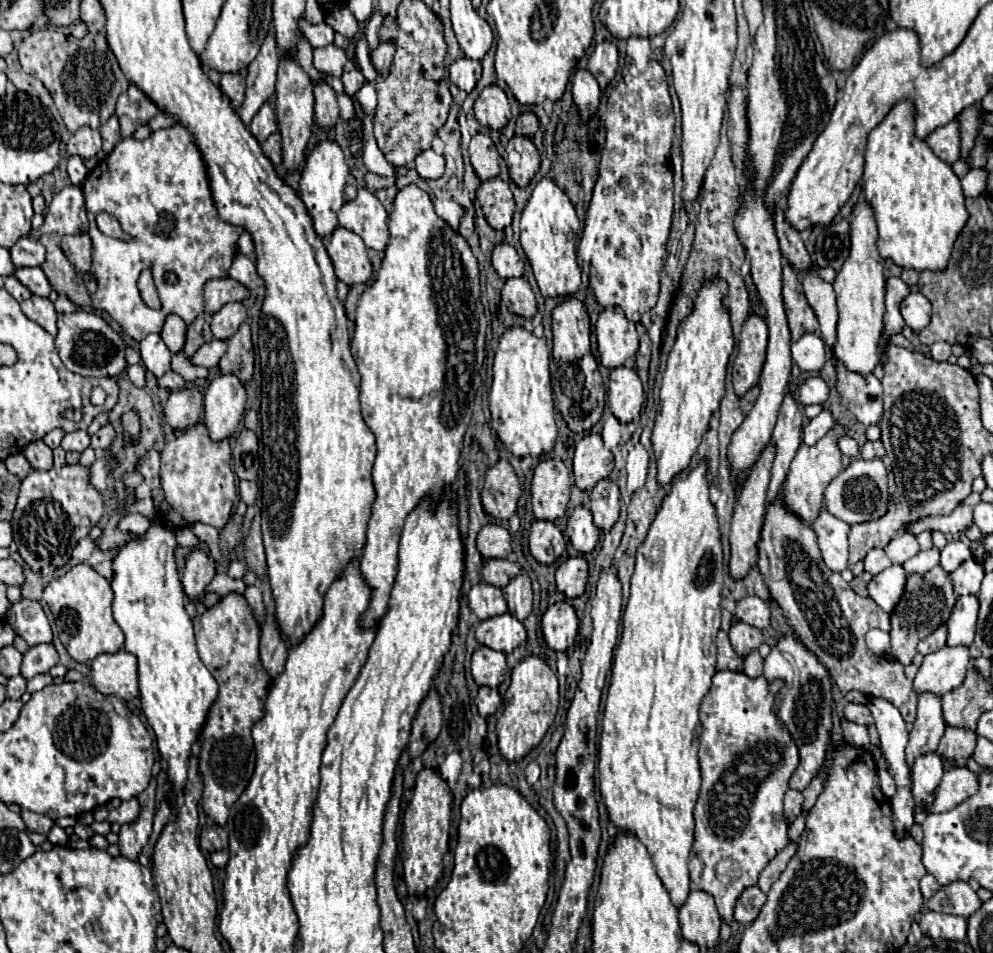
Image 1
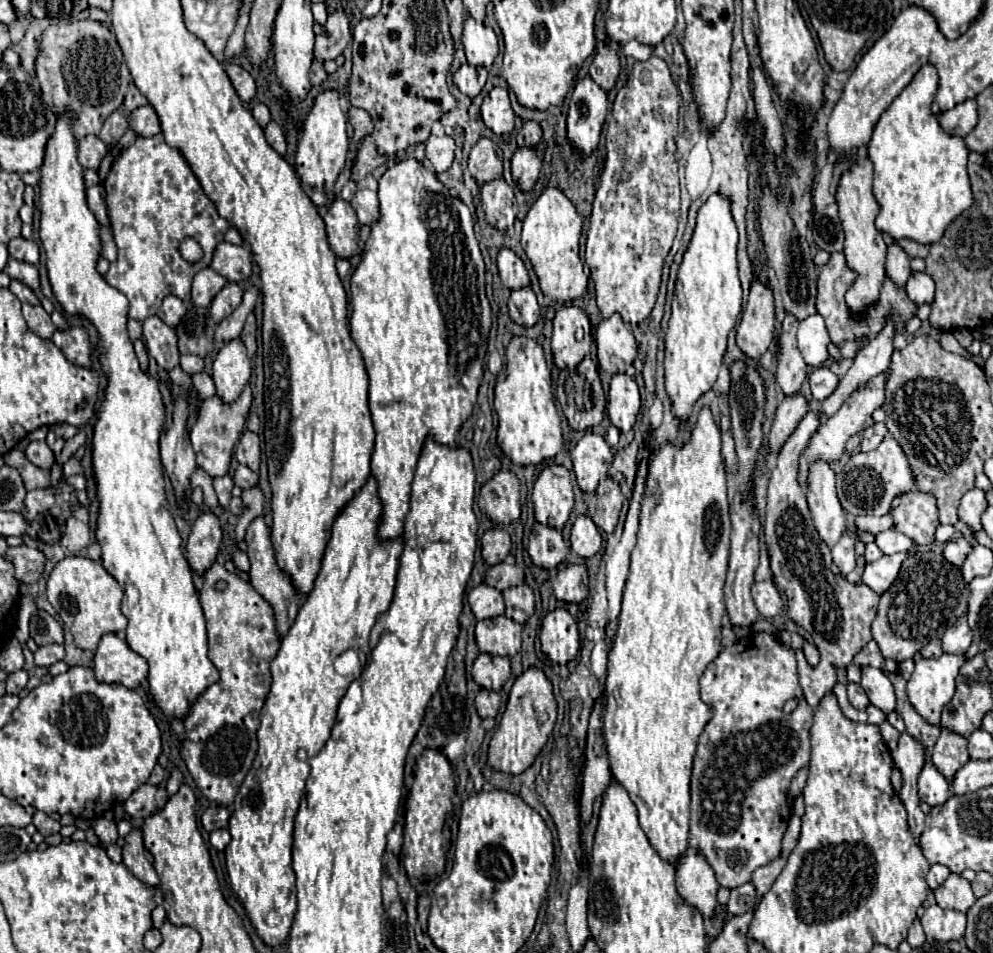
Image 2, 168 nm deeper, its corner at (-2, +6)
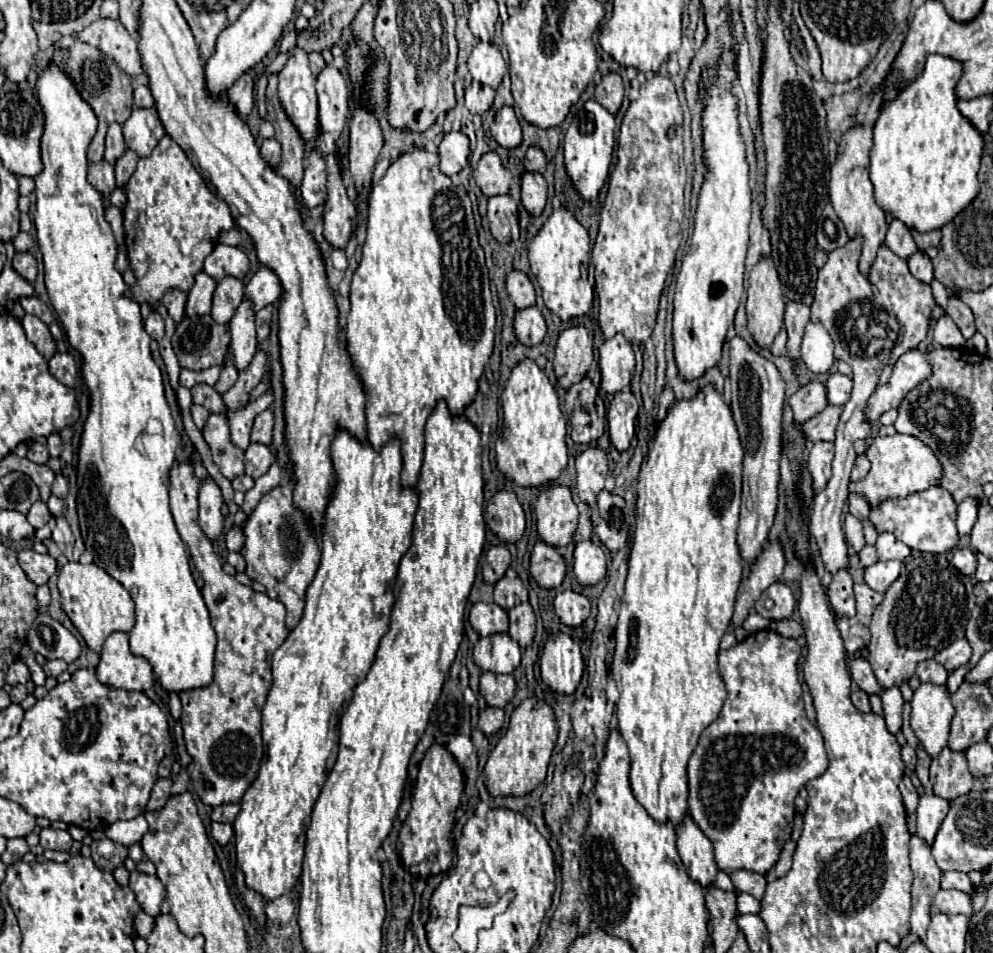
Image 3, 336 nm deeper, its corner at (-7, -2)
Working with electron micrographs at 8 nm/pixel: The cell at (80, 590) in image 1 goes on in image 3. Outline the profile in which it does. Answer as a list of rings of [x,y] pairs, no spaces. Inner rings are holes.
[[[68,562],[58,572],[58,590],[62,610],[68,614],[90,650],[100,654],[106,638],[112,632],[128,634],[134,628],[134,602],[128,590],[100,566]]]

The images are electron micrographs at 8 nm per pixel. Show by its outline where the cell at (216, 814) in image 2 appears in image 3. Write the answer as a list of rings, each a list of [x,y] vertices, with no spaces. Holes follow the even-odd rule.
[[[234,804],[234,806],[218,806],[218,808],[214,808],[214,812],[212,812],[212,820],[214,820],[214,822],[232,824],[234,818],[238,816],[238,810],[240,810],[240,804]]]

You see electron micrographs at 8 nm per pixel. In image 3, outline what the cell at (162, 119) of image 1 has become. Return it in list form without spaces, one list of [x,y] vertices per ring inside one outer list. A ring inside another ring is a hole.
[[[134,108],[132,116],[124,122],[126,146],[132,148],[138,156],[150,154],[164,134],[166,132],[154,108]]]

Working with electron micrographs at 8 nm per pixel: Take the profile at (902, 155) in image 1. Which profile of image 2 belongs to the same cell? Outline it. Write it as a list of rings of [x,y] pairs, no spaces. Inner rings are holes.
[[[933,64],[921,66],[893,104],[881,114],[867,144],[873,162],[873,194],[881,206],[877,228],[893,240],[911,238],[921,244],[937,242],[945,228],[973,204],[967,176],[965,138],[945,134],[931,104],[937,94],[939,76]]]

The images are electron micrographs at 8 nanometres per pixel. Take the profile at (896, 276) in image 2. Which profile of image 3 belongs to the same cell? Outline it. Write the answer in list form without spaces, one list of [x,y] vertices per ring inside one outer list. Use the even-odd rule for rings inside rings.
[[[892,220],[888,234],[886,234],[886,246],[906,262],[910,260],[912,254],[918,252],[918,246],[912,240],[910,230],[906,230],[906,226],[902,226],[902,222],[894,222],[894,220]]]

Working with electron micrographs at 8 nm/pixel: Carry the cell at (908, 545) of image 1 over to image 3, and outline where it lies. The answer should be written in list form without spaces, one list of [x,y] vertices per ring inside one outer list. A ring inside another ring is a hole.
[[[884,532],[878,536],[876,550],[878,550],[880,560],[906,560],[910,556],[910,548],[906,544],[898,542],[894,538],[894,534],[890,534],[890,532]]]

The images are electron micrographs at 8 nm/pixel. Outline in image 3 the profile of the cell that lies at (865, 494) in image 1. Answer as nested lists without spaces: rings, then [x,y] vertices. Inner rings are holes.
[[[894,434],[880,438],[876,436],[872,444],[866,450],[868,460],[872,462],[872,468],[866,478],[858,482],[850,482],[848,490],[852,494],[860,494],[866,498],[870,508],[878,508],[886,500],[896,500],[896,498],[906,498],[910,494],[918,494],[922,490],[928,490],[940,482],[940,462],[934,458],[934,452],[918,442],[918,438],[910,438],[906,434]]]

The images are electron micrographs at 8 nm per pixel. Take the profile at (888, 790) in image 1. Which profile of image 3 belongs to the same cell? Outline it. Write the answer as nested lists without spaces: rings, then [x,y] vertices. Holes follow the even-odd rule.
[[[908,776],[902,778],[900,782],[900,792],[902,792],[902,798],[904,798],[904,806],[906,806],[906,812],[908,814],[914,814],[916,808],[918,808],[918,794],[916,794],[916,788],[912,784],[912,780]]]

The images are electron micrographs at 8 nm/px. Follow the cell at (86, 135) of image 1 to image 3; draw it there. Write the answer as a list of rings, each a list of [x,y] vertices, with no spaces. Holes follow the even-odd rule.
[[[106,160],[102,162],[92,162],[88,168],[88,182],[102,194],[108,196],[116,184],[114,184],[114,166],[108,164]]]

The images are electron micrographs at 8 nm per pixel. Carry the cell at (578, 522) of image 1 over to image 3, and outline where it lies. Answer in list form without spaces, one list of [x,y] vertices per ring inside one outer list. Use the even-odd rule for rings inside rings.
[[[582,540],[576,544],[574,574],[584,586],[598,584],[606,576],[606,556],[594,540]]]

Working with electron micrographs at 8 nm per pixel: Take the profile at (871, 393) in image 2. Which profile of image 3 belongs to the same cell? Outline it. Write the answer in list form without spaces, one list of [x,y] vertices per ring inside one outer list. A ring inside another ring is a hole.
[[[908,350],[906,354],[902,354],[894,364],[890,380],[886,384],[878,384],[878,388],[868,398],[864,408],[866,422],[876,422],[884,412],[898,408],[902,398],[928,376],[930,364],[926,362],[924,352]]]

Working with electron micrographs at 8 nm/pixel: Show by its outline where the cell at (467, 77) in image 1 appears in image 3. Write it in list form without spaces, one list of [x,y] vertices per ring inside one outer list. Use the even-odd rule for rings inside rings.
[[[472,82],[466,88],[466,106],[470,112],[484,114],[492,106],[492,98],[494,98],[494,88],[484,86],[480,82]]]

